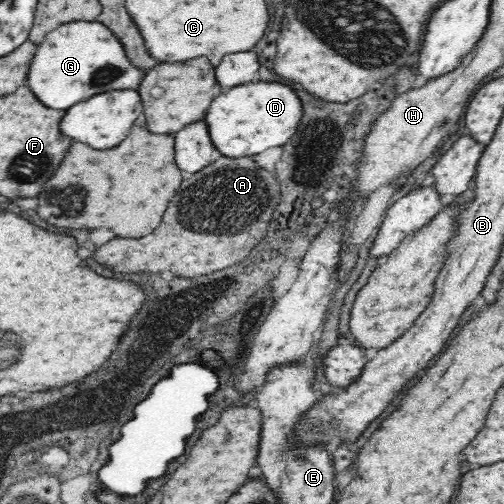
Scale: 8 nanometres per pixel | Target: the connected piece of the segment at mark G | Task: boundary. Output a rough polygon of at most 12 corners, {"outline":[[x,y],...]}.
{"outline":[[103,24],[46,34],[26,86],[48,108],[71,106],[142,74]]}

